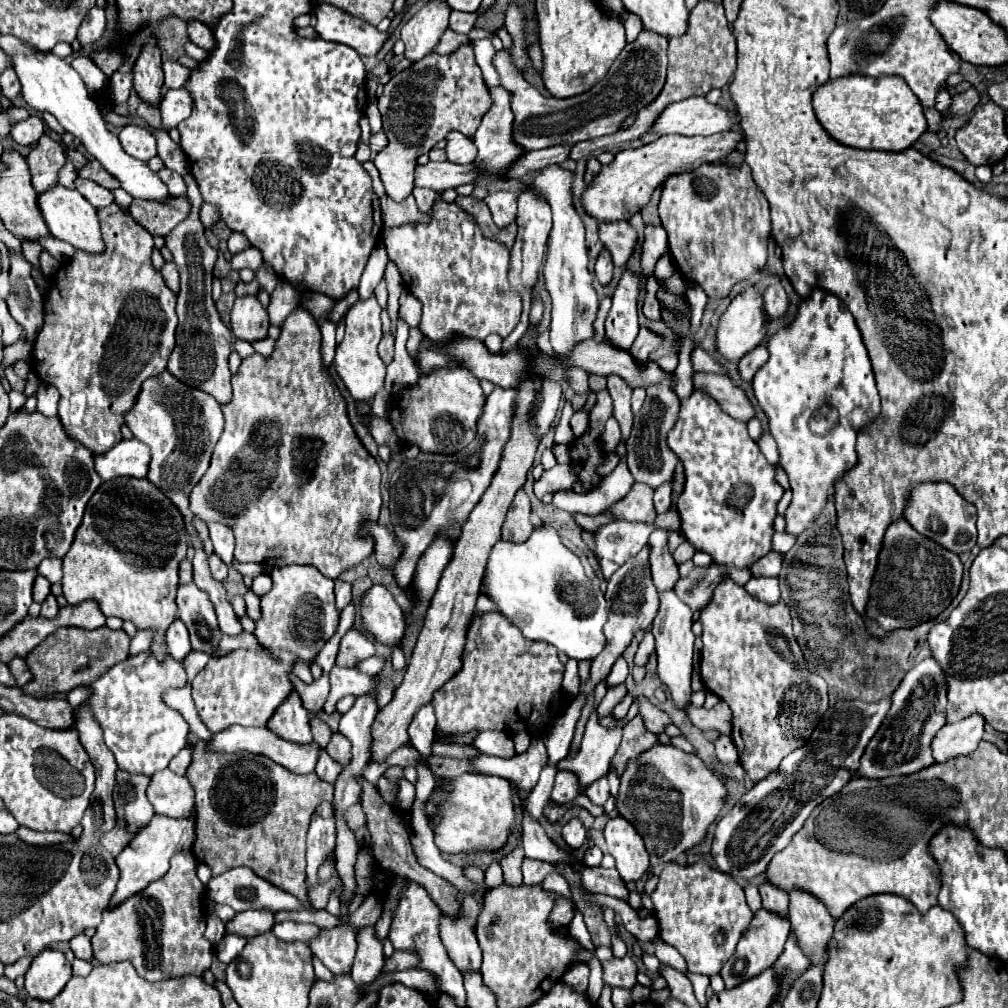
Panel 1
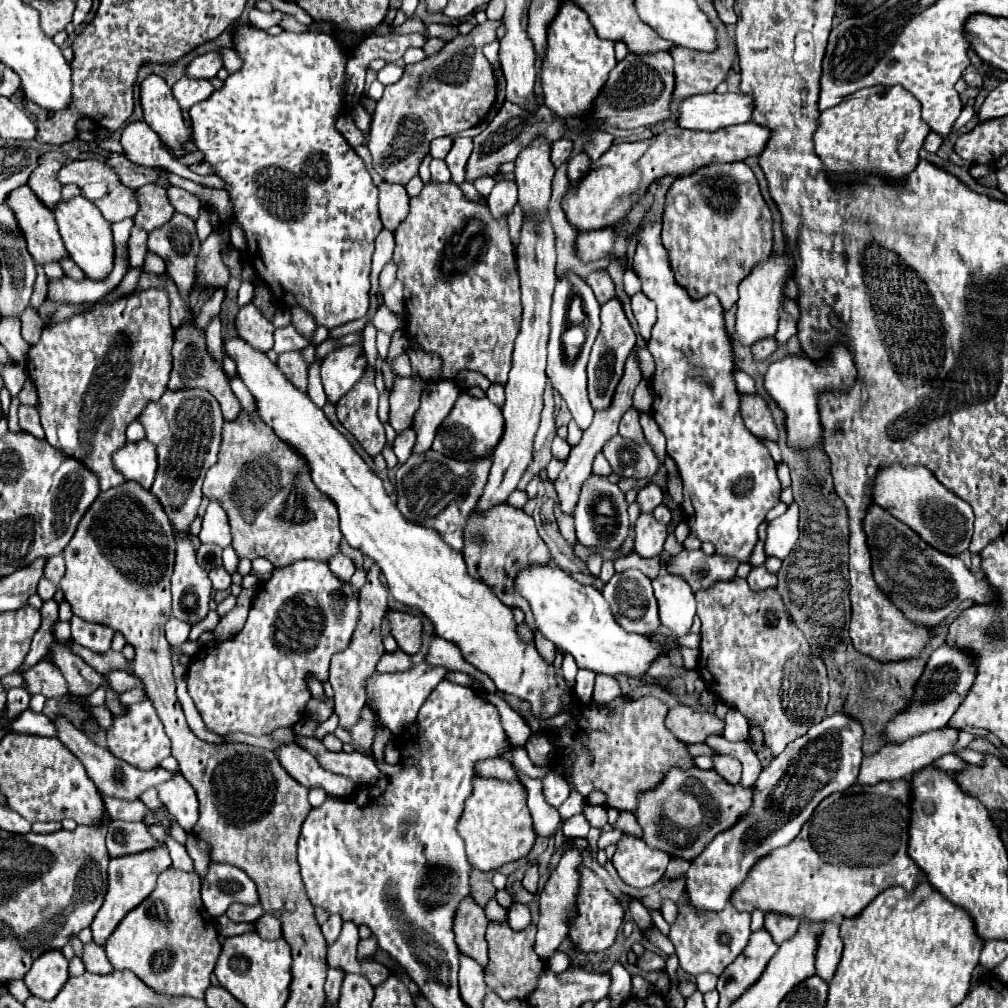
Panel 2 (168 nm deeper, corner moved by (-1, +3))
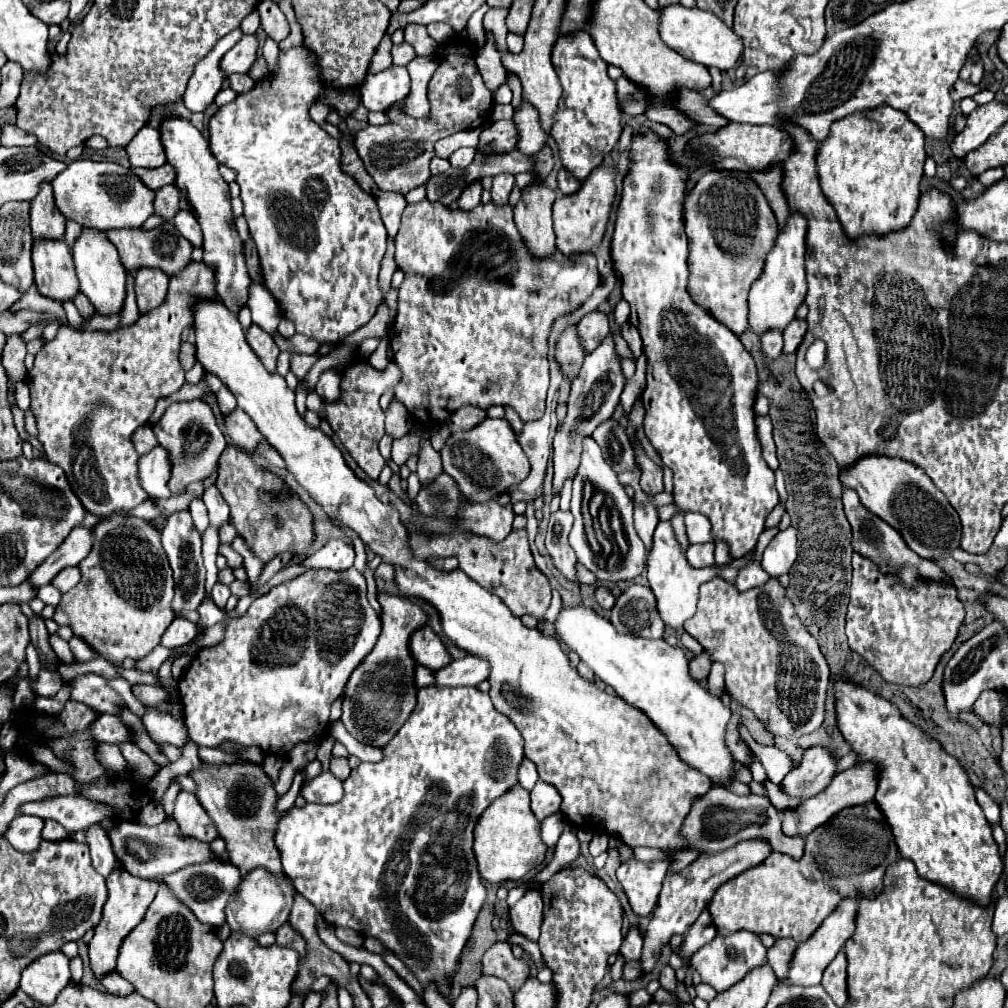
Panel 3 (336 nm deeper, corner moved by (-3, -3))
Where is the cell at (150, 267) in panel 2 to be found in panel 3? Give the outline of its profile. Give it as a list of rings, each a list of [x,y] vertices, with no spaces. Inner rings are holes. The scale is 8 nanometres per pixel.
[[[139,268],[135,272],[135,294],[139,312],[149,312],[151,308],[157,308],[167,294],[169,276],[163,270],[157,268]]]

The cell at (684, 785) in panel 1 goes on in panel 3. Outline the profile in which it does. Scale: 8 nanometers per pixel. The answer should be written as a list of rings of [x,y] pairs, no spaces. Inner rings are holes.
[[[713,786],[705,796],[697,796],[691,804],[691,812],[687,814],[681,836],[687,840],[689,850],[699,850],[701,854],[717,854],[723,852],[741,840],[765,840],[771,844],[773,850],[801,858],[803,856],[803,838],[799,836],[785,836],[781,830],[781,820],[777,808],[769,802],[767,796],[749,794],[737,796],[727,788]]]

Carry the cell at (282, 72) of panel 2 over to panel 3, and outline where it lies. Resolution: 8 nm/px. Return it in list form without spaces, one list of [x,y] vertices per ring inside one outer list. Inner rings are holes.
[[[303,44],[281,50],[275,72],[211,116],[209,146],[217,162],[237,174],[235,182],[241,188],[245,206],[243,216],[257,246],[263,282],[277,300],[283,316],[293,320],[299,334],[319,344],[337,344],[337,340],[365,326],[383,300],[377,274],[387,248],[387,230],[375,198],[353,176],[341,170],[339,140],[331,138],[311,120],[309,108],[319,102],[323,90],[325,82],[315,52]]]

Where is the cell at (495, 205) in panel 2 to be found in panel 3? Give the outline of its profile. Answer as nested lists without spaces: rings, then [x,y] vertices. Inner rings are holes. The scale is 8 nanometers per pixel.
[[[499,174],[493,178],[493,188],[491,188],[491,196],[493,196],[493,204],[495,206],[505,206],[509,204],[509,194],[515,186],[515,178],[513,174]]]

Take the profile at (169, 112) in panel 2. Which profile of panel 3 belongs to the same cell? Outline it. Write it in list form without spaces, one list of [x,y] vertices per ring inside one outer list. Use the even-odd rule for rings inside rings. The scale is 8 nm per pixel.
[[[167,114],[161,118],[161,142],[167,154],[167,162],[175,168],[177,188],[187,196],[199,224],[203,230],[203,260],[207,266],[213,268],[217,278],[217,296],[219,300],[233,312],[239,312],[241,306],[247,304],[247,288],[251,278],[247,274],[245,256],[243,256],[243,242],[233,224],[231,212],[231,196],[229,186],[219,174],[219,162],[213,158],[209,150],[209,142],[203,134],[187,120],[179,118],[177,114]]]

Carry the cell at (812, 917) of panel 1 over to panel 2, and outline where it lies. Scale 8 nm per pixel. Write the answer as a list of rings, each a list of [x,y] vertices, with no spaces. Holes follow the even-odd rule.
[[[827,922],[819,938],[819,948],[817,948],[817,976],[825,980],[827,984],[831,982],[833,972],[839,966],[841,952],[843,952],[843,942],[839,938],[839,928]]]

